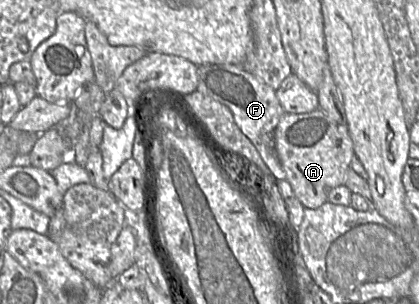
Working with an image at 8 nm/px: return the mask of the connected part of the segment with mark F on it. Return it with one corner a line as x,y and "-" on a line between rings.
236,64
198,66
197,90
229,108
236,125
252,142
269,170
277,180
285,180
286,174
278,158
275,143
275,129
285,111
277,98
276,90
248,72
242,65

